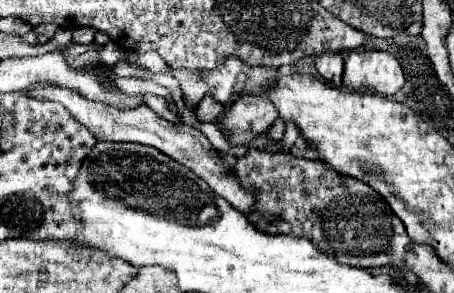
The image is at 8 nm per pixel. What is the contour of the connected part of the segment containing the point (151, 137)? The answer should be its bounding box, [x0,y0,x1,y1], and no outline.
[28,84,254,212]

